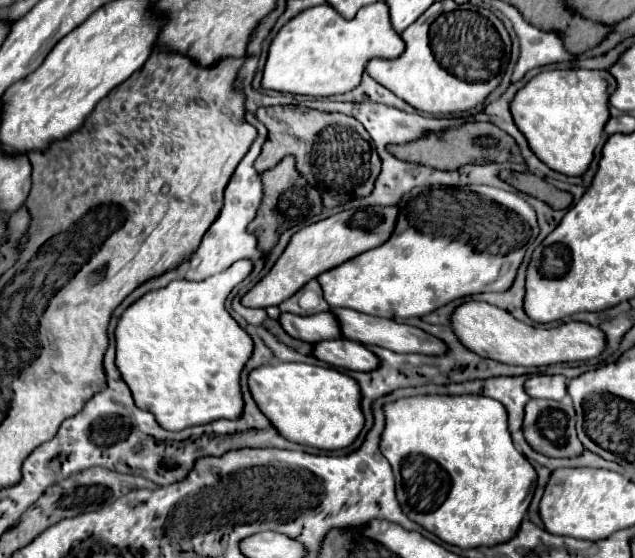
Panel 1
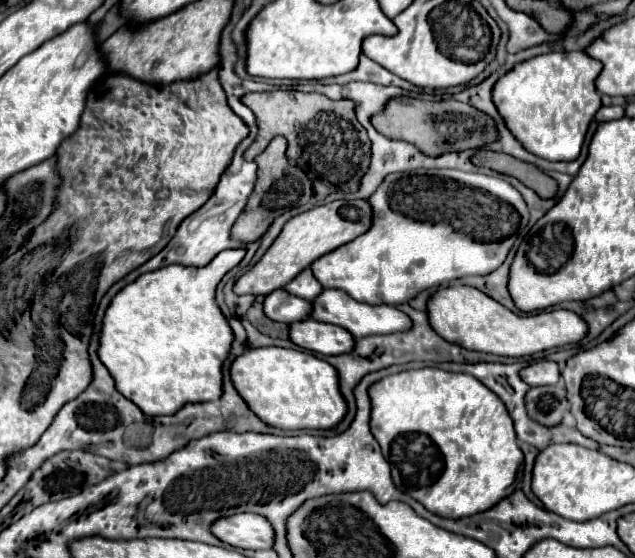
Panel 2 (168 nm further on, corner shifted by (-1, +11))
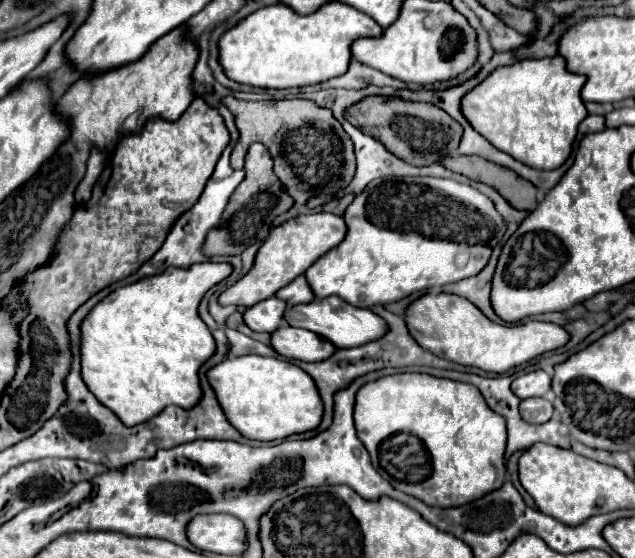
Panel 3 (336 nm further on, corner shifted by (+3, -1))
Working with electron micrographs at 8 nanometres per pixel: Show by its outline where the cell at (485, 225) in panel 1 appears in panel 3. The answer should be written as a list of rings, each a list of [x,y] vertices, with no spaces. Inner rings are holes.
[[[378,178],[358,194],[344,214],[348,234],[342,244],[326,252],[306,270],[306,280],[316,298],[340,296],[356,308],[392,304],[416,292],[472,278],[484,270],[494,248],[496,232],[506,232],[506,220],[498,216],[494,202],[468,184],[448,178]]]

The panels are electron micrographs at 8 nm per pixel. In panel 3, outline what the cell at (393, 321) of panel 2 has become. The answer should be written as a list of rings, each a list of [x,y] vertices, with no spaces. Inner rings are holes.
[[[328,296],[322,300],[314,300],[310,304],[298,304],[286,310],[284,320],[290,326],[296,328],[306,328],[310,332],[316,332],[318,336],[330,340],[336,348],[354,348],[354,346],[362,346],[366,342],[374,342],[380,340],[386,334],[386,320],[382,320],[378,314],[374,314],[372,310],[364,310],[364,308],[354,308],[350,304],[346,304],[344,300],[340,300],[338,296]]]

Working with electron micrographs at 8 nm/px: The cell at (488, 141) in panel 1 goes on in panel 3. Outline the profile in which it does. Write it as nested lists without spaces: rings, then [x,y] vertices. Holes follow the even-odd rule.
[[[368,96],[358,104],[350,106],[346,118],[364,134],[380,140],[394,156],[414,166],[428,166],[442,160],[442,156],[454,156],[462,140],[462,126],[438,106],[424,104],[424,102],[406,102],[402,98]]]

